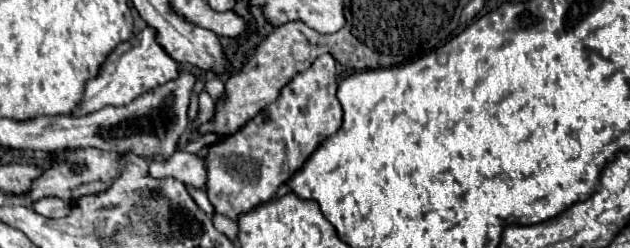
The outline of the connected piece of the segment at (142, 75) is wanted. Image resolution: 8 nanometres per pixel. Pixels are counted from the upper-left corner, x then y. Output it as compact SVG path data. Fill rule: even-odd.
M151 27L143 29L139 35L133 35L125 43L119 43L113 53L107 57L107 61L101 65L97 77L89 79L85 85L83 101L77 105L77 109L71 115L89 115L93 111L99 111L101 107L113 105L123 107L125 103L131 103L137 99L137 95L143 95L145 91L151 91L153 87L167 83L175 79L177 73L177 61L173 61L155 41L155 31Z

